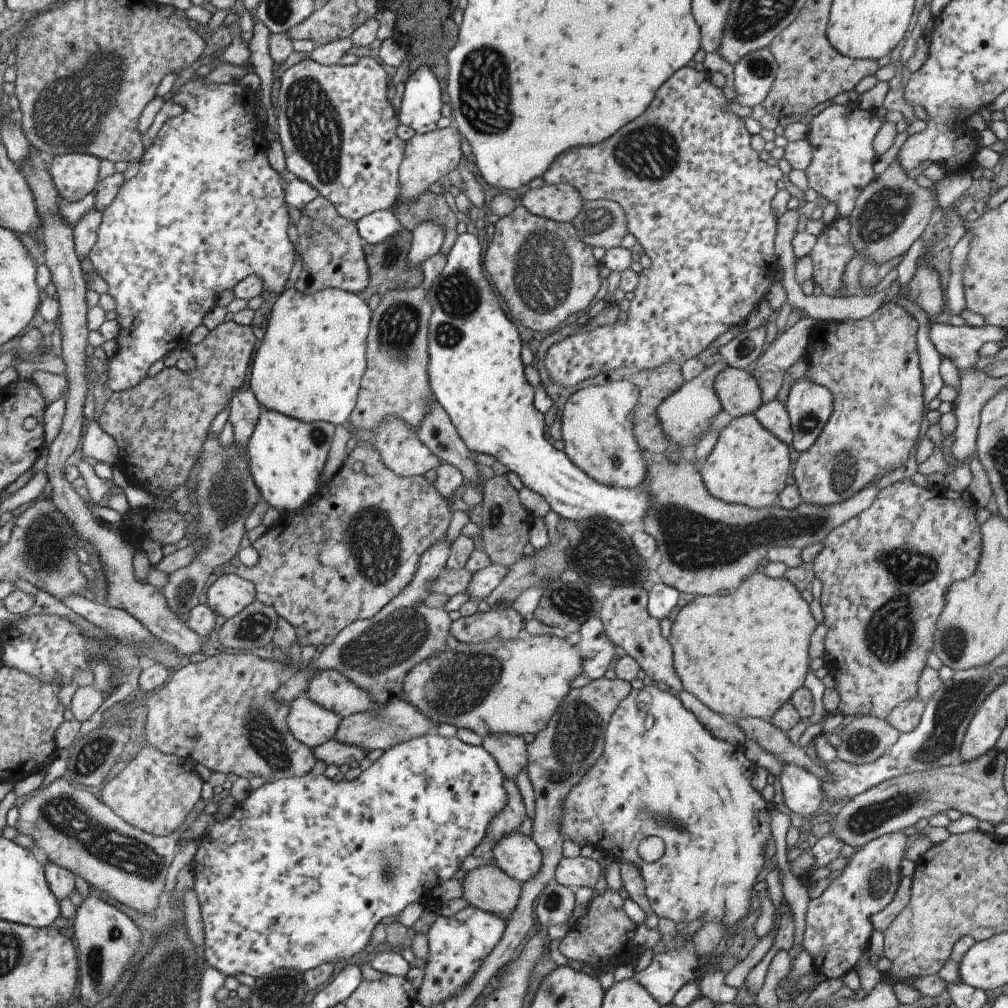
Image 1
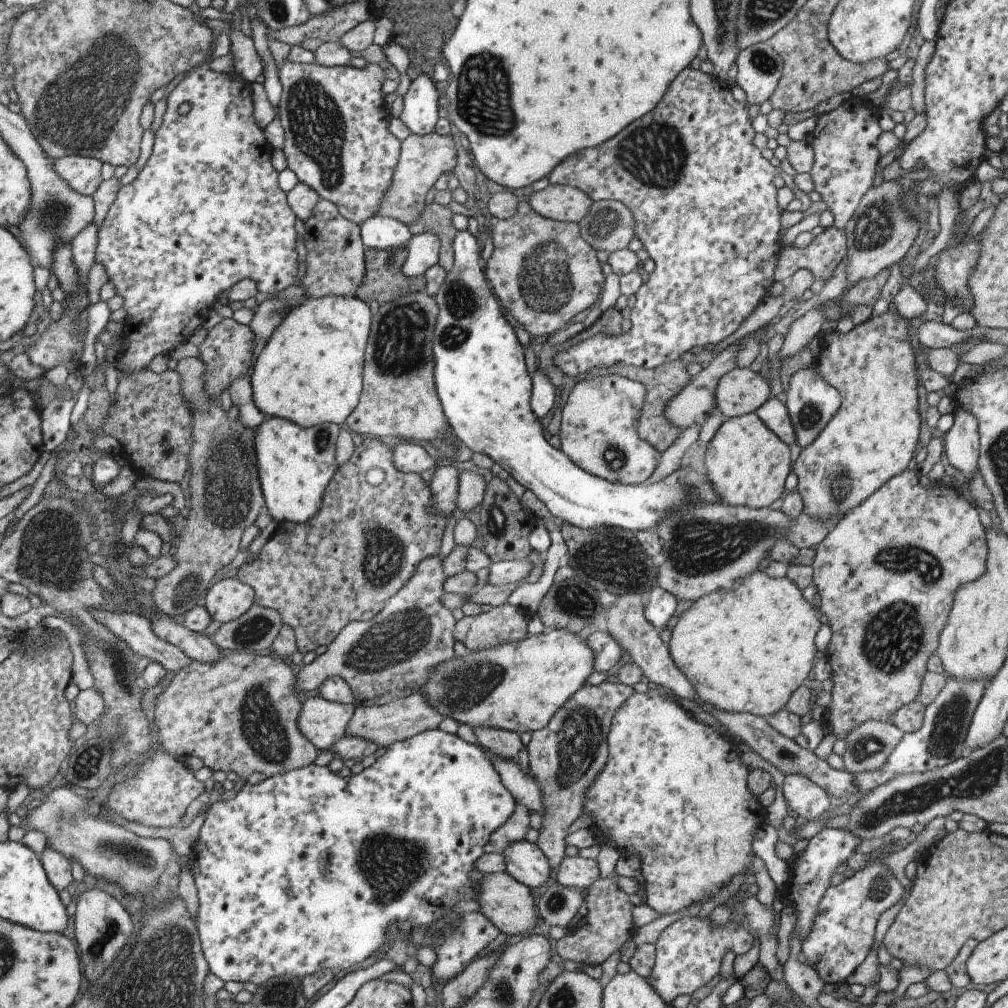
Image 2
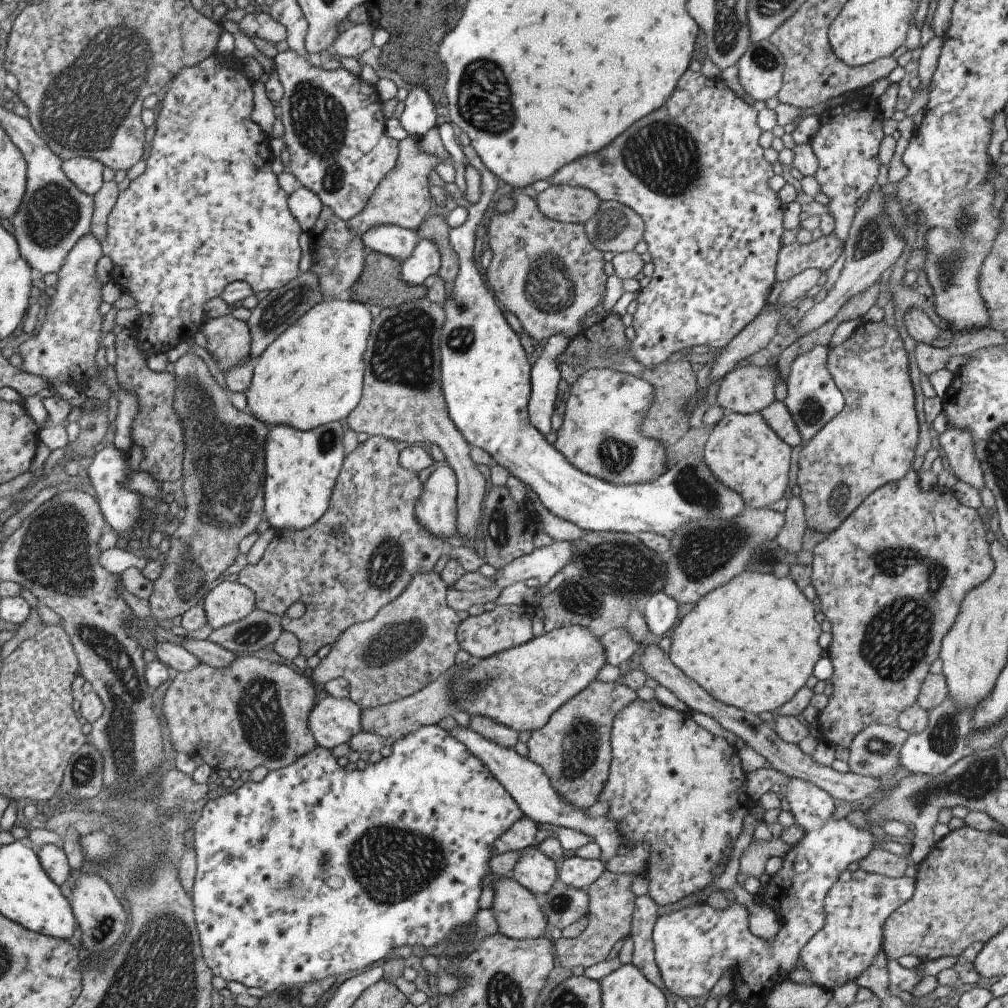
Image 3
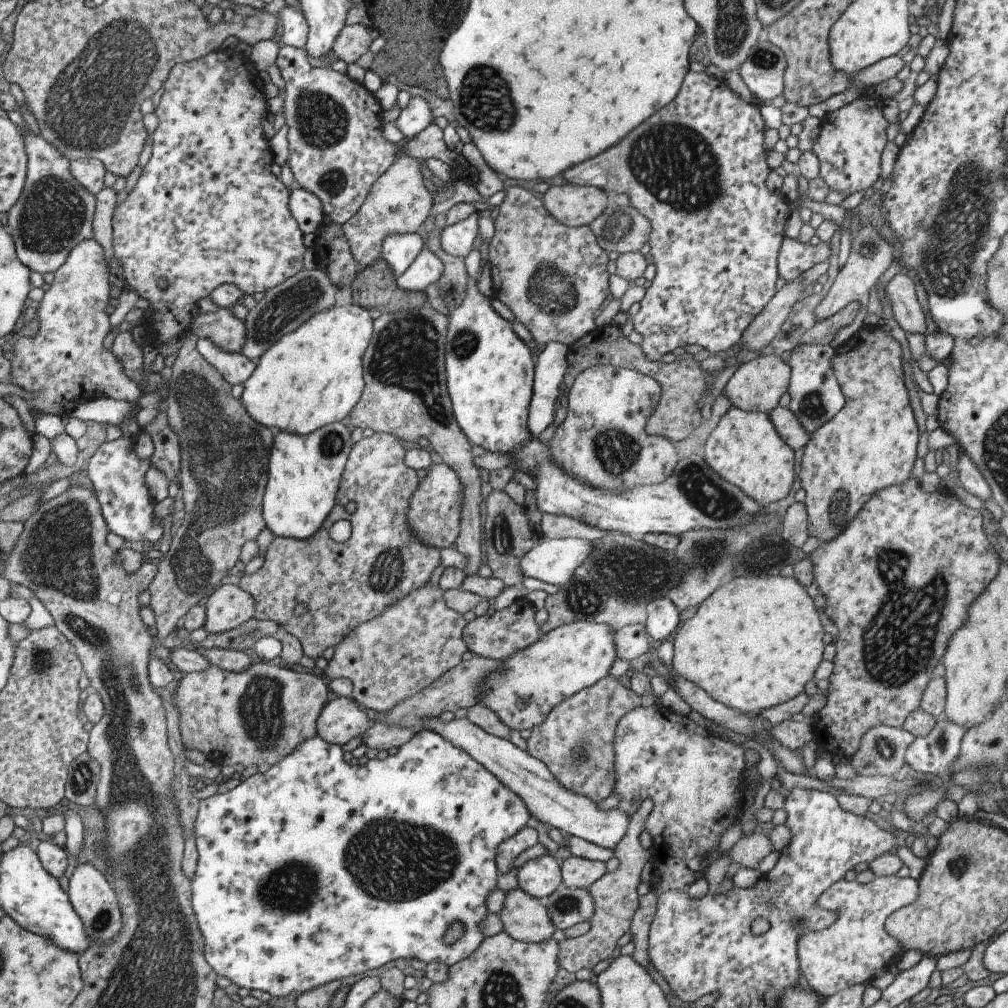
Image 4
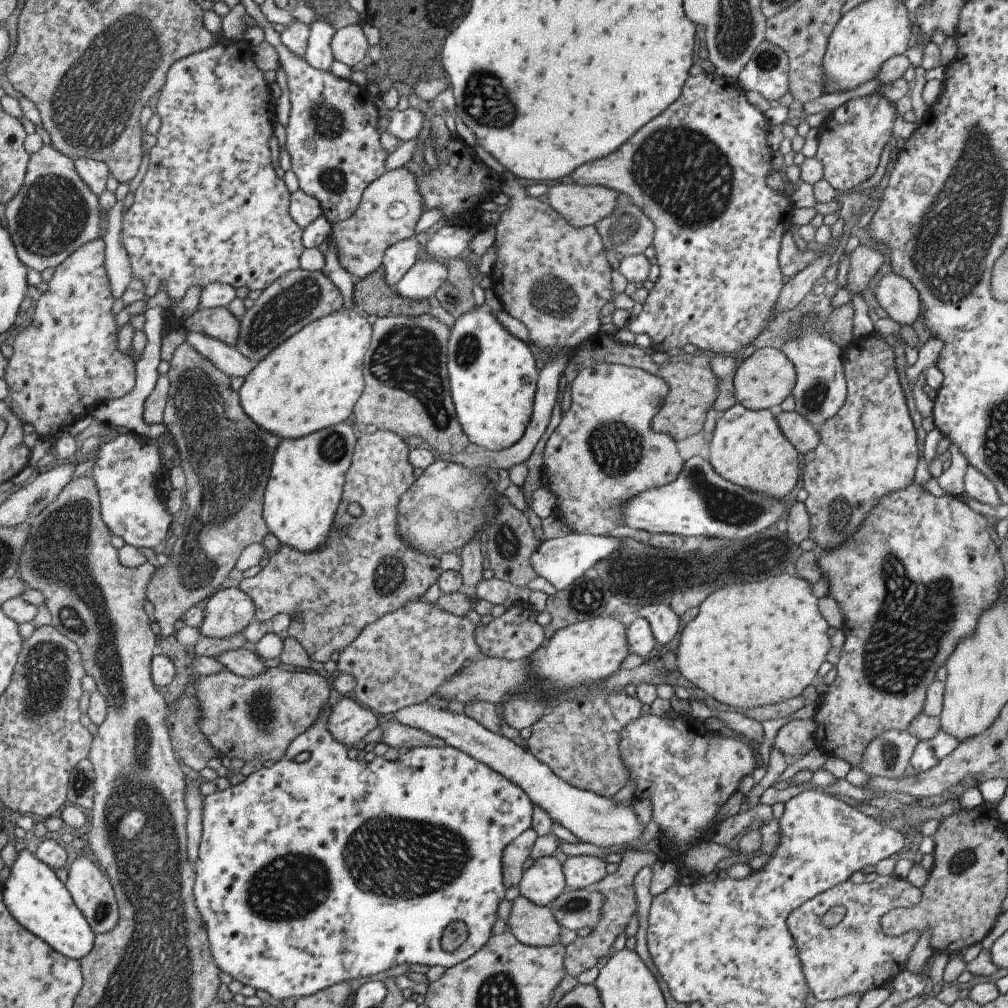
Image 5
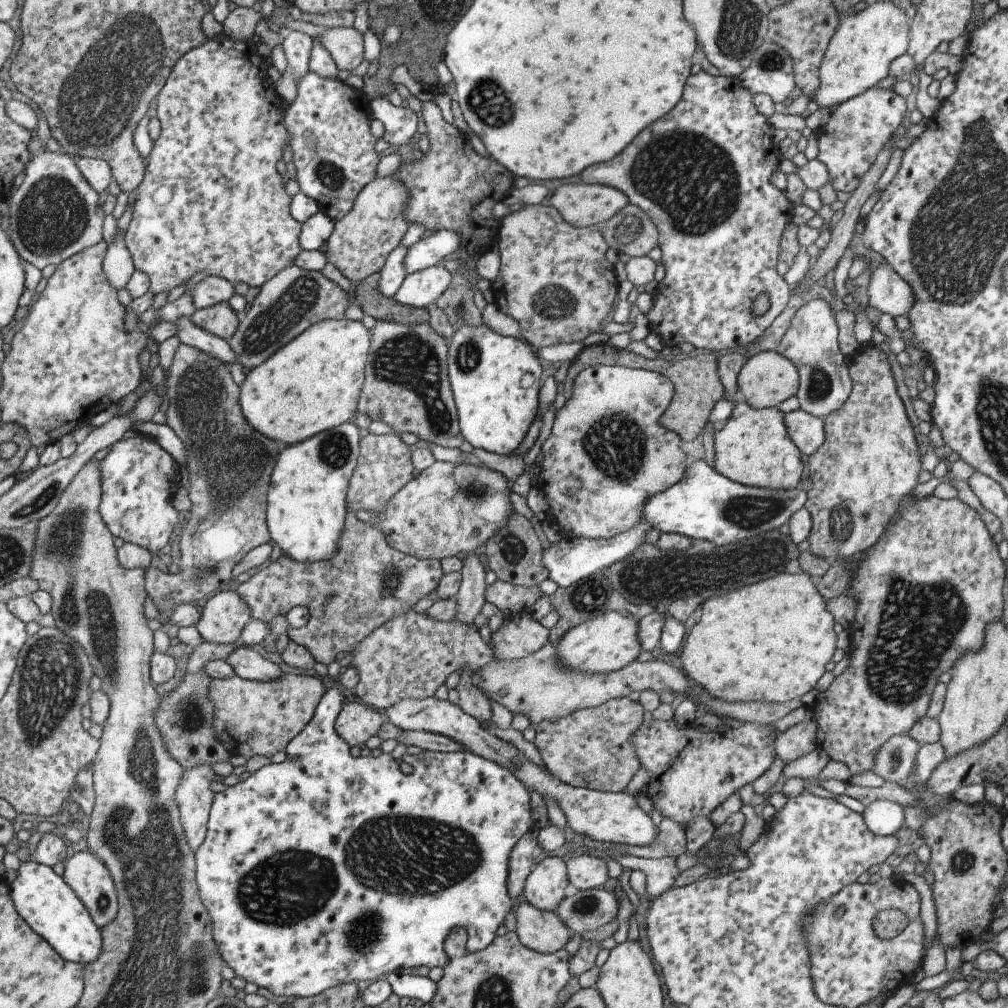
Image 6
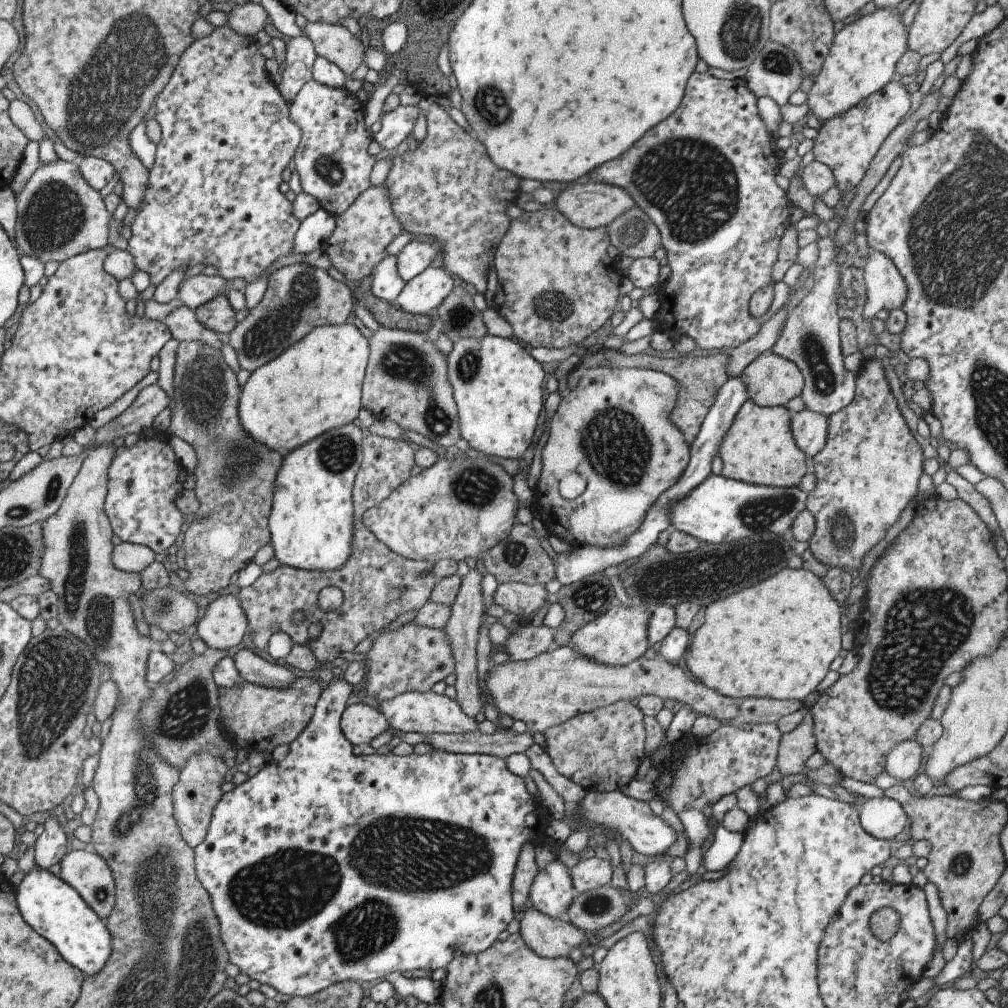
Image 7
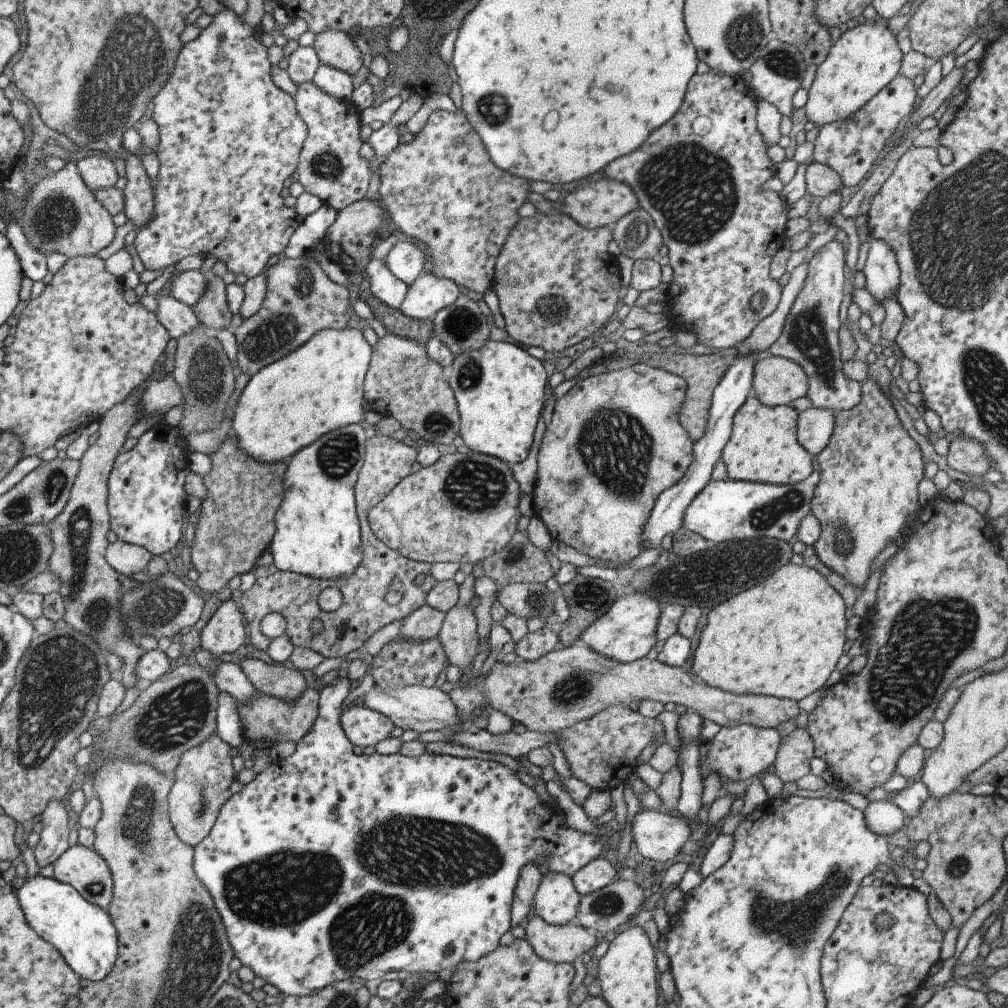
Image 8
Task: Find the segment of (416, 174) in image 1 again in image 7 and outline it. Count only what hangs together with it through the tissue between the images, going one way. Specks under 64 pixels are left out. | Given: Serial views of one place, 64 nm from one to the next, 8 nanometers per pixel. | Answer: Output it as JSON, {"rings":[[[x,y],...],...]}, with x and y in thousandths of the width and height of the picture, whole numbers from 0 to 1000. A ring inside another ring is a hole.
{"rings":[[[380,184],[367,185],[343,207],[341,212],[332,216],[333,226],[325,235],[321,242],[321,249],[325,253],[327,260],[333,265],[345,278],[359,278],[369,272],[373,264],[375,264],[381,256],[385,254],[383,246],[385,242],[393,236],[393,234],[401,230],[400,224],[397,222],[396,216],[392,214],[388,196],[385,188]]]}

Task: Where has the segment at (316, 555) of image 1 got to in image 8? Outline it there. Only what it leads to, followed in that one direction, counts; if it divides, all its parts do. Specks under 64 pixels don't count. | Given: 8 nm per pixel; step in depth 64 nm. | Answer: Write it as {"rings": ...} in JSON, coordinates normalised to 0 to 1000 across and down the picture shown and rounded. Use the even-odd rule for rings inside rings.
{"rings":[[[366,430],[363,438],[362,438],[362,455],[359,461],[359,464],[357,465],[357,468],[355,469],[355,474],[351,483],[352,486],[352,497],[354,502],[354,513],[356,514],[356,521],[358,522],[358,549],[359,549],[359,556],[358,561],[354,562],[354,564],[352,565],[352,569],[349,568],[347,571],[344,572],[333,572],[332,574],[327,575],[321,575],[316,574],[313,572],[309,572],[306,570],[301,570],[298,568],[291,568],[288,566],[275,566],[272,569],[268,570],[267,572],[259,572],[257,574],[254,574],[252,577],[252,580],[247,585],[240,588],[240,592],[238,593],[238,601],[240,601],[242,610],[242,613],[244,613],[244,619],[246,619],[246,628],[248,637],[253,641],[256,645],[265,645],[269,635],[264,632],[260,626],[258,626],[258,617],[260,617],[260,613],[264,611],[264,609],[268,609],[268,607],[276,607],[276,609],[279,609],[282,611],[282,615],[284,615],[284,625],[283,630],[288,633],[290,639],[293,641],[303,641],[308,642],[311,646],[313,646],[314,648],[317,648],[322,654],[323,653],[337,653],[338,651],[343,651],[346,647],[349,647],[350,645],[360,645],[360,638],[369,631],[372,627],[375,627],[378,623],[381,623],[384,619],[387,619],[388,617],[391,617],[391,615],[397,615],[399,613],[403,613],[406,609],[409,609],[412,605],[415,605],[419,600],[423,597],[423,592],[425,591],[425,588],[427,587],[427,584],[434,578],[434,575],[427,569],[427,563],[428,559],[423,557],[410,557],[409,555],[403,554],[402,552],[399,552],[398,550],[395,550],[395,547],[389,546],[386,542],[383,542],[372,530],[371,527],[368,526],[366,521],[366,515],[364,512],[366,511],[367,505],[370,505],[371,502],[374,502],[374,500],[380,495],[383,494],[384,490],[387,490],[389,486],[391,486],[391,483],[401,474],[404,473],[408,468],[407,464],[409,464],[409,460],[411,460],[411,457],[414,456],[414,448],[411,446],[410,443],[407,443],[403,440],[401,440],[399,438],[396,438],[395,436],[390,436],[389,434],[384,434],[381,432],[378,432],[376,430]],[[321,583],[335,583],[337,587],[340,589],[340,597],[339,600],[330,607],[321,607],[319,606],[315,601],[315,590]],[[311,615],[317,615],[319,619],[321,619],[321,624],[318,629],[315,629],[315,631],[310,631],[308,628],[308,619],[310,619]]]}

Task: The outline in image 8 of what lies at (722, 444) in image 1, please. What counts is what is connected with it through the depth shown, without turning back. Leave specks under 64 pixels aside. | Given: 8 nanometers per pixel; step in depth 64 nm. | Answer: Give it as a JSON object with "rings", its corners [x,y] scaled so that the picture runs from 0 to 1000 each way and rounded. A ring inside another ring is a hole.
{"rings":[[[750,394],[740,399],[727,415],[725,432],[715,450],[724,476],[769,481],[792,480],[807,469],[806,451],[792,438],[793,408],[785,402],[763,404]]]}

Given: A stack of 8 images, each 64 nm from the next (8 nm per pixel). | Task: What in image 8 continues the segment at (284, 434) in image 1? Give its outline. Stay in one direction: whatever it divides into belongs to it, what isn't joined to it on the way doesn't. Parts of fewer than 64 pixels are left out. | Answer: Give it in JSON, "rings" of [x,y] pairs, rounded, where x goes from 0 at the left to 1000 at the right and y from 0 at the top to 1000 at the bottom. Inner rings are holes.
{"rings":[[[349,420],[324,429],[304,442],[304,446],[292,449],[280,475],[281,493],[273,510],[273,529],[267,545],[271,559],[278,566],[298,568],[327,575],[344,572],[358,561],[358,522],[354,513],[352,480],[362,455],[362,438],[367,428],[357,420]]]}

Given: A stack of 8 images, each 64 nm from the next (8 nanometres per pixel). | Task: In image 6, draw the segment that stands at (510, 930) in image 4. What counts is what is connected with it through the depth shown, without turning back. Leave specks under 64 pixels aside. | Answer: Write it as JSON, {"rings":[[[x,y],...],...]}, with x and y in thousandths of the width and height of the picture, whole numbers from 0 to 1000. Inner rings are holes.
{"rings":[[[524,894],[512,902],[512,929],[525,941],[547,945],[556,942],[567,924],[550,904],[536,903]]]}

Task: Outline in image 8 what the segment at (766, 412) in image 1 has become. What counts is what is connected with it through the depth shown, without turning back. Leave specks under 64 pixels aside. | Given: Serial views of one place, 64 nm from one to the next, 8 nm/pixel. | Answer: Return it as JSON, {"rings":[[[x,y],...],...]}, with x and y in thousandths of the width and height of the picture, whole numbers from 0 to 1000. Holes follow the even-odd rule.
{"rings":[[[808,404],[793,409],[791,436],[806,452],[810,452],[821,440],[828,420],[828,411],[824,407]]]}

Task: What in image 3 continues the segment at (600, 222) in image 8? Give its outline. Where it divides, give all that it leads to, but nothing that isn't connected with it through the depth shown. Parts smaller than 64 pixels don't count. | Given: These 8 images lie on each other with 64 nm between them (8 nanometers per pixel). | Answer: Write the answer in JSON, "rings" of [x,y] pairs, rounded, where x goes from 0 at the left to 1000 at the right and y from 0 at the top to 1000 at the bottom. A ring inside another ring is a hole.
{"rings":[[[548,184],[531,196],[538,212],[551,219],[579,222],[591,212],[595,197],[589,189],[565,184]]]}

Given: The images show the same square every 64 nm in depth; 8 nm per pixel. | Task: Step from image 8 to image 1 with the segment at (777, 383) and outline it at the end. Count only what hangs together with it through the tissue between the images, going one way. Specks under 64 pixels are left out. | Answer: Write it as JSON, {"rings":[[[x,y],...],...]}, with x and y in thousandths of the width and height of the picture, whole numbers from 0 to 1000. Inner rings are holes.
{"rings":[[[718,364],[709,373],[708,385],[717,406],[726,415],[747,411],[756,401],[750,376],[738,366]]]}

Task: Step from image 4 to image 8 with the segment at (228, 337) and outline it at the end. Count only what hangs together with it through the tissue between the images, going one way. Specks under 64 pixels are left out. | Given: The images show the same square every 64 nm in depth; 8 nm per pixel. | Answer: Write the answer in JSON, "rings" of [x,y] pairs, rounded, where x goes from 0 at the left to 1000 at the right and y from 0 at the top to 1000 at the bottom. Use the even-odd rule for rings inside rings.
{"rings":[[[210,270],[206,271],[206,276],[204,290],[191,304],[192,310],[200,323],[204,324],[205,327],[226,326],[231,312],[225,301],[225,284],[220,276],[212,274]]]}

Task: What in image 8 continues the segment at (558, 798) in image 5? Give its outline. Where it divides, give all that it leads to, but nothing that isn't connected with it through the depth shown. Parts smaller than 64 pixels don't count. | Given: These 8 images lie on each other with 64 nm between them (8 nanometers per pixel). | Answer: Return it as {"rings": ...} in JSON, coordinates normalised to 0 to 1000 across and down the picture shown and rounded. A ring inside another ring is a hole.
{"rings":[[[409,680],[394,684],[377,686],[371,681],[362,690],[361,699],[381,710],[399,722],[399,724],[413,724],[413,726],[425,726],[427,724],[440,724],[440,722],[459,722],[460,718],[455,711],[454,701],[447,690],[436,683],[423,683],[417,680]],[[635,803],[626,814],[626,826],[631,841],[641,852],[651,855],[667,853],[688,822],[679,812],[659,806]]]}

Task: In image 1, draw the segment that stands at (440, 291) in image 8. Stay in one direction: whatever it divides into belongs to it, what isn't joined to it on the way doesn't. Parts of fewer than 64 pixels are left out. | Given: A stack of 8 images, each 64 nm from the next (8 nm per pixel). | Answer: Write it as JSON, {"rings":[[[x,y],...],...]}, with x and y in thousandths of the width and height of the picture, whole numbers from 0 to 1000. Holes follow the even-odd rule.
{"rings":[[[433,219],[413,221],[405,253],[406,263],[419,265],[421,258],[438,248],[440,238],[440,225]]]}

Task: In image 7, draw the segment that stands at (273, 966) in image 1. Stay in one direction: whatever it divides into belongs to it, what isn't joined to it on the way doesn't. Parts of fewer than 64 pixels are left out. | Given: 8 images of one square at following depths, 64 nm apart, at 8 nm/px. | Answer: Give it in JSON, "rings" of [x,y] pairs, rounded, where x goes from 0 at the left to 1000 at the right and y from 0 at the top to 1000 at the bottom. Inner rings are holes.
{"rings":[[[332,673],[326,679],[320,679],[317,692],[315,693],[313,705],[308,716],[304,722],[288,737],[287,746],[282,754],[279,756],[267,757],[262,760],[257,766],[245,773],[239,779],[234,779],[233,782],[219,790],[219,793],[214,798],[210,807],[210,813],[208,814],[204,831],[192,842],[193,845],[193,864],[198,874],[198,877],[205,883],[207,887],[209,898],[217,915],[217,927],[219,934],[227,948],[227,954],[236,958],[238,965],[242,964],[249,972],[254,972],[258,976],[266,976],[270,978],[274,984],[284,986],[284,988],[291,989],[305,989],[318,982],[322,982],[327,977],[341,974],[353,973],[371,974],[375,970],[381,970],[388,964],[395,962],[395,964],[403,965],[406,962],[433,962],[441,961],[443,956],[448,952],[452,945],[474,946],[486,940],[493,933],[494,929],[498,927],[499,923],[503,922],[504,916],[509,909],[509,891],[507,890],[507,877],[509,874],[509,867],[511,859],[513,858],[514,848],[517,846],[518,838],[522,834],[526,834],[532,838],[544,837],[540,822],[546,813],[540,809],[536,801],[536,797],[532,797],[530,792],[524,788],[520,773],[514,769],[510,769],[503,761],[502,754],[488,749],[479,749],[476,747],[443,747],[442,745],[431,745],[421,749],[407,748],[404,750],[395,750],[389,745],[384,748],[371,749],[355,749],[349,746],[350,738],[341,730],[337,722],[337,713],[341,703],[344,701],[346,695],[350,694],[351,682],[345,679],[340,673]]]}

